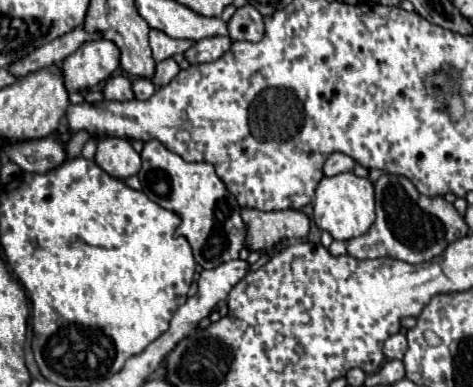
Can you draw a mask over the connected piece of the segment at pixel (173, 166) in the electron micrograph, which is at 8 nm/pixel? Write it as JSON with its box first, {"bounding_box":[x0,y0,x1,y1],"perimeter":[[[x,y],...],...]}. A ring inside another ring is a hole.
{"bounding_box":[137,139,245,269],"perimeter":[[[151,139],[141,151],[143,165],[137,173],[143,193],[157,205],[175,211],[181,217],[177,229],[179,235],[187,237],[191,243],[195,261],[203,269],[213,269],[221,263],[239,257],[245,239],[245,225],[239,215],[241,207],[229,195],[227,187],[217,177],[211,163],[187,163],[177,153],[171,153],[161,141]]]}

